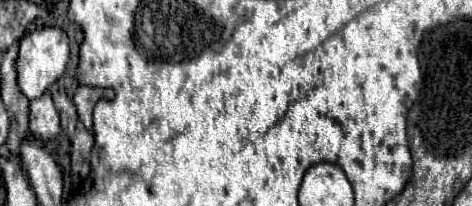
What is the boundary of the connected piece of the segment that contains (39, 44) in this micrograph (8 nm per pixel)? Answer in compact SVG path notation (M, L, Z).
M43 26L33 30L21 40L21 46L19 46L19 58L17 58L19 90L29 100L39 98L65 72L67 62L69 62L69 36L65 34L65 30L55 26Z

